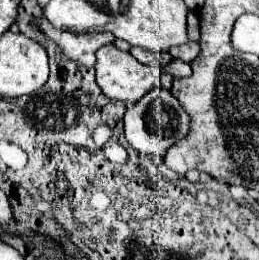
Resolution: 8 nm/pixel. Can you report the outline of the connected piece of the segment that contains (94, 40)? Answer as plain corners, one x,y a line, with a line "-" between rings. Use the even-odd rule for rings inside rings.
35,18
31,22
33,28
37,28
41,34
45,34
49,40
53,40
61,52
87,68
95,66
95,50
107,44
113,44
115,36
111,32
95,32
95,34
75,34
69,30
57,30
51,26
51,22
47,18

